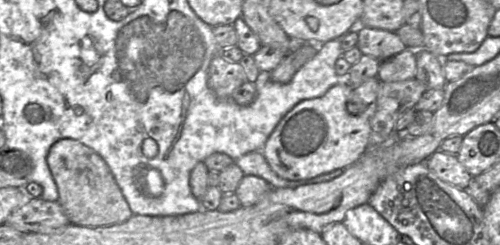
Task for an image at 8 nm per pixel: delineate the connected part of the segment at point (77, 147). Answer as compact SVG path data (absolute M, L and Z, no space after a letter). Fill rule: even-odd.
M60 139L51 146L47 162L58 188L59 202L71 224L109 226L124 223L134 215L109 166L90 147L75 139Z

